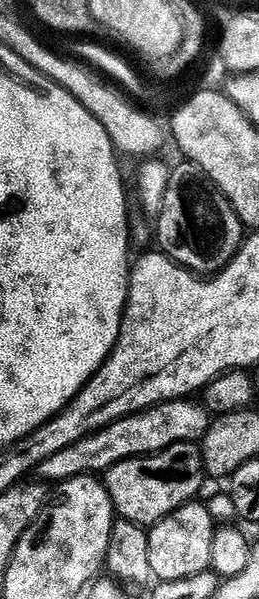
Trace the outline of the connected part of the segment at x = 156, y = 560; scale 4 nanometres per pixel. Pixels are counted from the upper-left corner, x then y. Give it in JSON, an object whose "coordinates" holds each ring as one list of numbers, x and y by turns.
{"coordinates":[[198,502,185,503,149,528,148,559,155,580,164,583,180,581,184,577,196,577,196,573,211,570,216,522,214,523,213,513]]}

